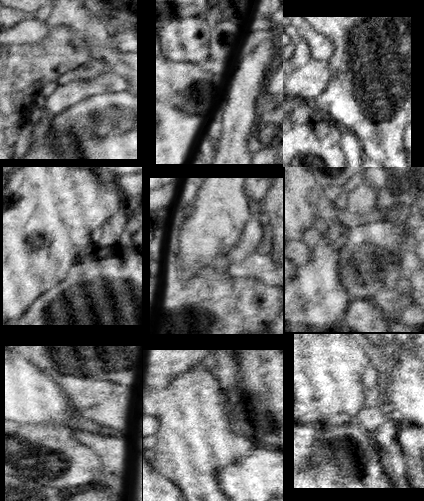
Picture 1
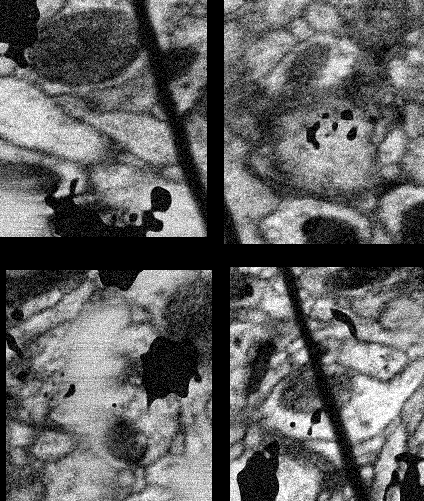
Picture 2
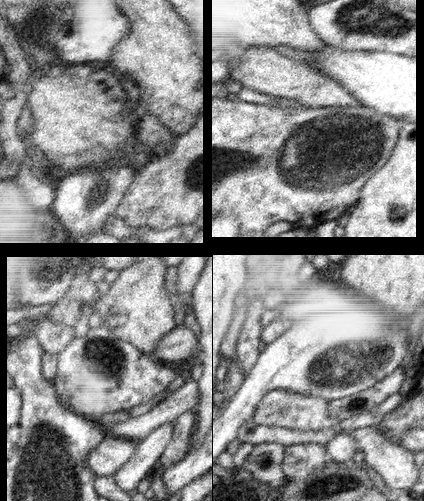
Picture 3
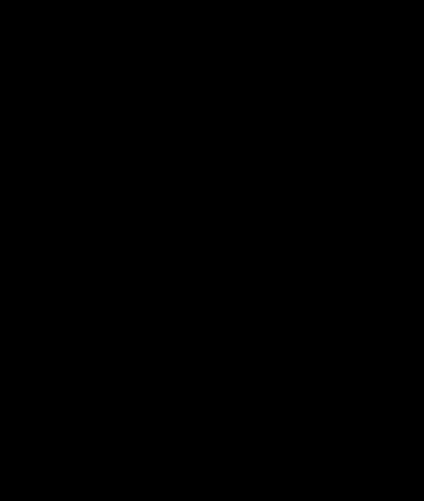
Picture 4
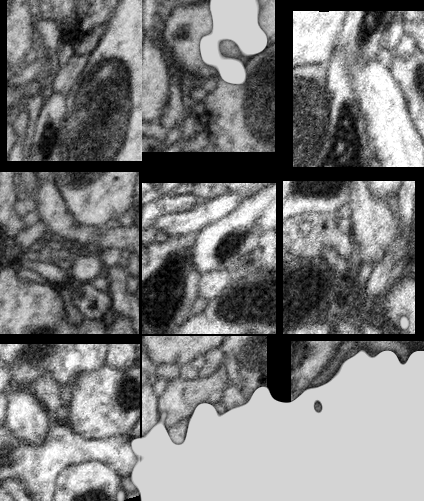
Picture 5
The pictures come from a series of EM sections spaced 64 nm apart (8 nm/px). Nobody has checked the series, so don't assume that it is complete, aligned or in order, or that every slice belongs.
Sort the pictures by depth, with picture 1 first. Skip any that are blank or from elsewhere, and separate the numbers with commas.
1, 3, 2, 5

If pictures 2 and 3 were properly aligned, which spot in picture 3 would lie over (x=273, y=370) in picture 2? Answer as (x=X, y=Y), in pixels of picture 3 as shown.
(x=412, y=371)

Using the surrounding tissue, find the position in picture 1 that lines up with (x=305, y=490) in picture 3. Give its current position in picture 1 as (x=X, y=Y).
(x=189, y=8)

